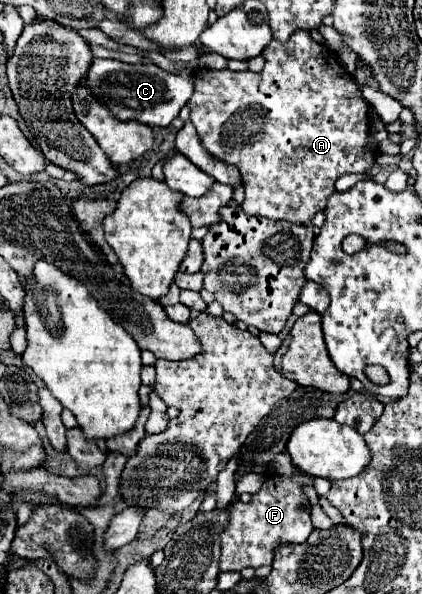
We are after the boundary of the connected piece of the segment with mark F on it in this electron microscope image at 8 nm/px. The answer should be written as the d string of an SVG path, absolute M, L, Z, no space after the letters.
M297 472L293 480L281 478L277 474L267 474L265 484L253 496L251 502L235 502L231 508L231 522L227 530L221 534L221 570L243 570L247 566L259 568L263 564L273 562L273 548L281 542L305 542L313 530L309 510L303 508L307 504L307 496L301 492L303 484L311 484L311 476Z

